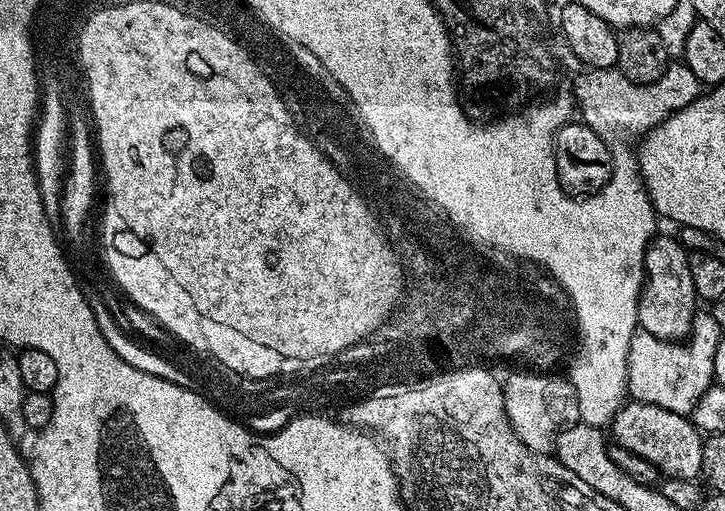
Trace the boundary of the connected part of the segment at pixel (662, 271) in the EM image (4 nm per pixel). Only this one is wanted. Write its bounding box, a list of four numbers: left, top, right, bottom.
[638,234,698,342]

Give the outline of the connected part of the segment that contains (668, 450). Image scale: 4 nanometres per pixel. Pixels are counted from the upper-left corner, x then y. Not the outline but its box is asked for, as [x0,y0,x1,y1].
[610,401,705,480]

